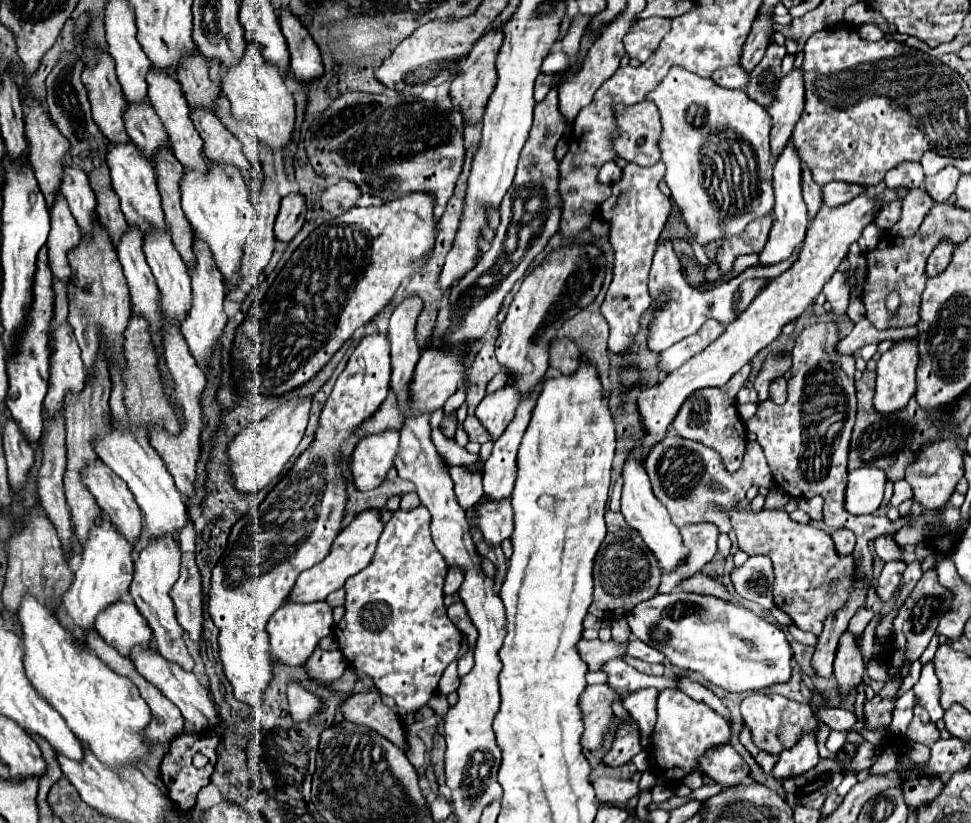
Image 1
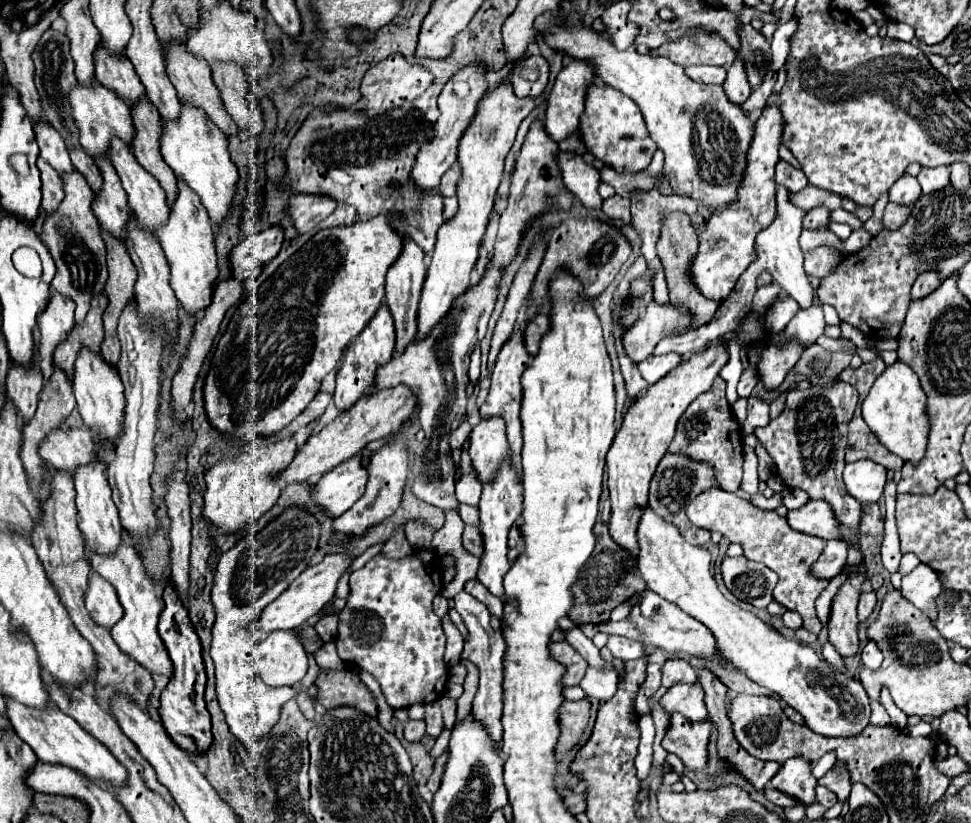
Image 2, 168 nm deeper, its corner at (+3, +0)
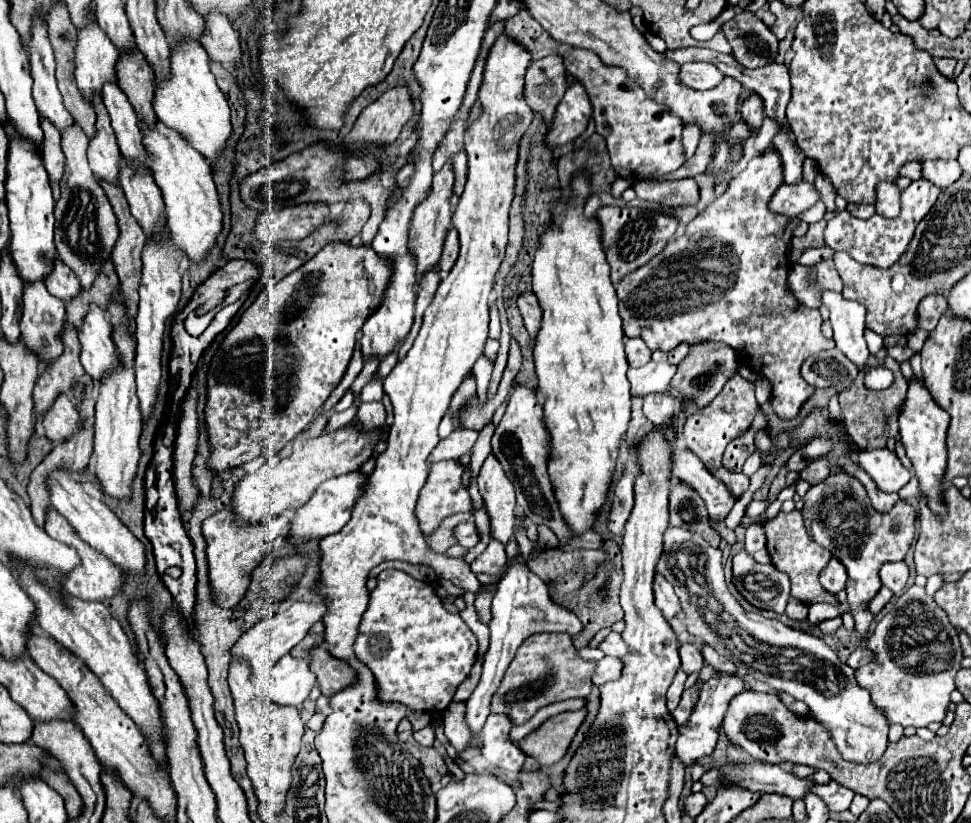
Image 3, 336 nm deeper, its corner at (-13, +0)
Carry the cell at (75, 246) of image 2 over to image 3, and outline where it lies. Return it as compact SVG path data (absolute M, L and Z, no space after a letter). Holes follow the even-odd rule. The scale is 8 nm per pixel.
M72 123L68 129L64 129L62 151L66 155L66 169L60 181L62 195L54 205L54 217L56 217L54 243L58 257L78 275L84 289L88 289L94 283L100 265L112 257L112 249L118 239L118 223L114 211L106 199L104 189L96 181L96 177L92 177L86 159L86 147L88 147L88 137L86 133L82 133L78 125Z

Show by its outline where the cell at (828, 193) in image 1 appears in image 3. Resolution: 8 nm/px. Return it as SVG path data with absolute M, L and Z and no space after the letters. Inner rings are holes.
M782 183L782 187L774 193L772 201L768 207L774 209L774 213L786 215L786 217L796 217L802 211L810 209L818 201L818 191L810 183L796 183L788 185Z

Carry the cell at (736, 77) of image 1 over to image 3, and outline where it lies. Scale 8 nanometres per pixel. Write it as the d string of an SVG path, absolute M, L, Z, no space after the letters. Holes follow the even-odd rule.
M684 63L680 65L680 81L696 91L708 91L720 85L724 75L710 63Z

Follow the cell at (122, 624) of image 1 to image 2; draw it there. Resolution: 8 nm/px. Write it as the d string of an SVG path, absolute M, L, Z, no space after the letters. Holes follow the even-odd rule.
M90 575L88 579L86 609L90 617L96 621L96 625L104 629L112 629L112 625L116 625L116 621L120 621L120 617L124 615L114 587L100 575Z

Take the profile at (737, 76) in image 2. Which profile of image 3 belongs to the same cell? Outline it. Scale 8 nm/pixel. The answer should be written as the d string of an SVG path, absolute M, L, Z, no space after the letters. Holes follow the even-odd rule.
M754 93L744 101L742 109L740 109L740 115L744 119L744 123L748 125L750 133L756 135L762 127L762 121L764 121L764 105L760 101L760 97L756 97Z

